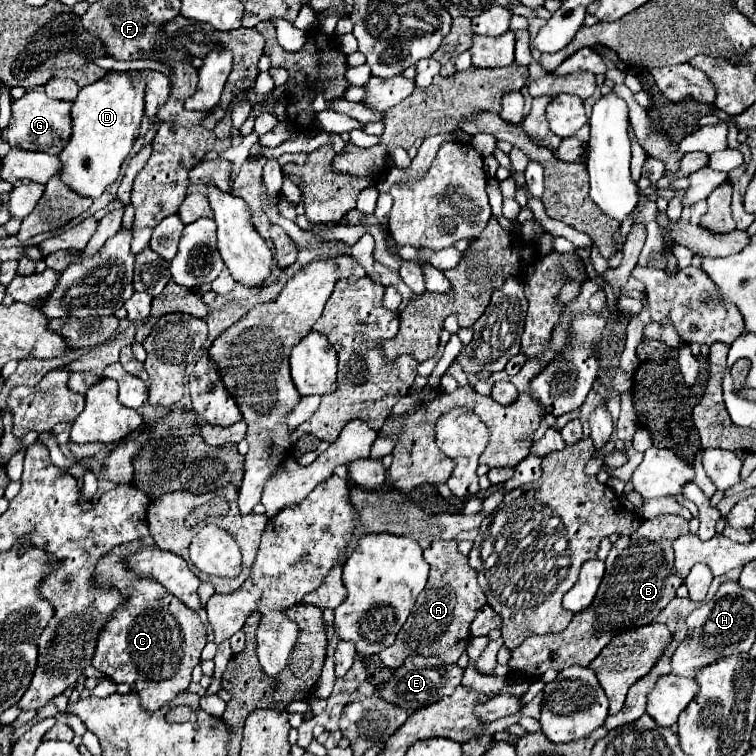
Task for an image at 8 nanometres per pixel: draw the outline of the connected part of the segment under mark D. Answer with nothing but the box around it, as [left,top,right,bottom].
[59,73,145,197]

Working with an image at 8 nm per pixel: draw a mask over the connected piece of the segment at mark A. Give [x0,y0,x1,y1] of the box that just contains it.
[379,541,485,669]

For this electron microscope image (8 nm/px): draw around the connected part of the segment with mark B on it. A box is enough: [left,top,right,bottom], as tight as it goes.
[509,515,689,679]

